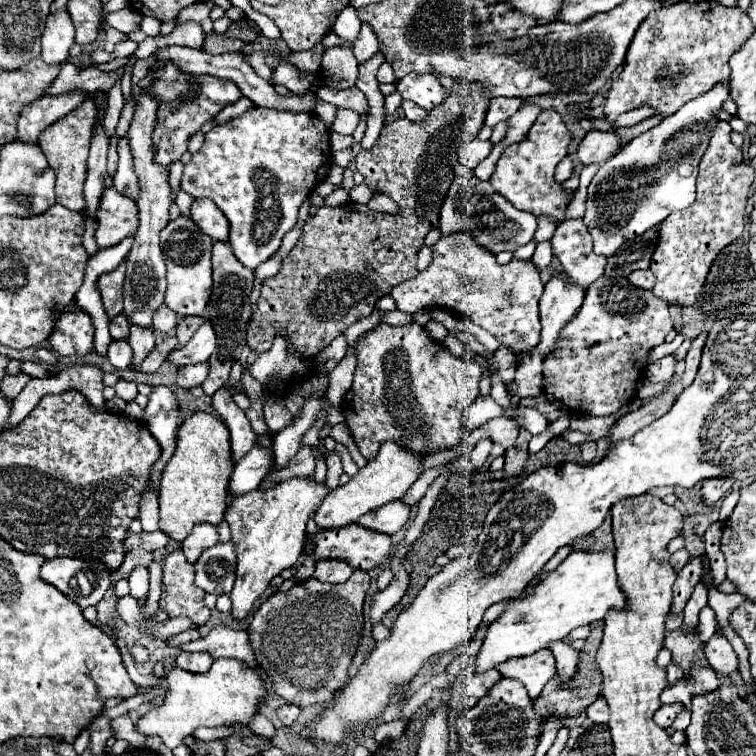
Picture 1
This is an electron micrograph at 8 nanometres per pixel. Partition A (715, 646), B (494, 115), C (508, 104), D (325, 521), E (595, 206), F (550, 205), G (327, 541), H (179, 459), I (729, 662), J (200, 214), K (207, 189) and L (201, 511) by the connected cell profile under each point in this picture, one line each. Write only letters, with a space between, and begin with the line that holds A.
A I
B C
D
E
F
G
H L
J
K

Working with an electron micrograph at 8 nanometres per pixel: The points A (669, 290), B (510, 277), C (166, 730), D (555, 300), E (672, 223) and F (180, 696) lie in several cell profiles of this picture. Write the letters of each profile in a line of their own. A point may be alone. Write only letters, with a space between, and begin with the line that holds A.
A E
B
C F
D

